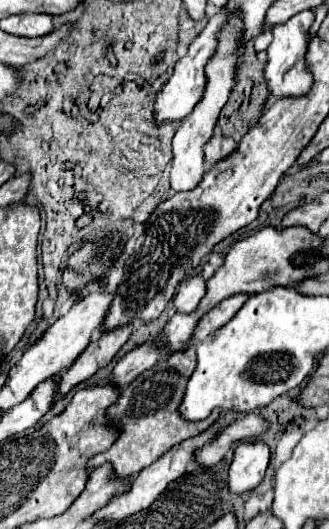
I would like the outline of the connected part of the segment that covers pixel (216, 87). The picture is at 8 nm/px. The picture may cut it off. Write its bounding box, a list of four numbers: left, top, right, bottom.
[171,17,241,191]

